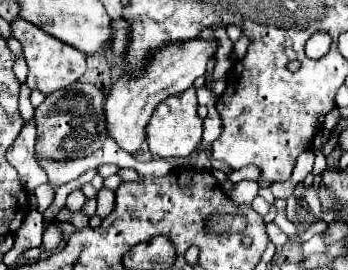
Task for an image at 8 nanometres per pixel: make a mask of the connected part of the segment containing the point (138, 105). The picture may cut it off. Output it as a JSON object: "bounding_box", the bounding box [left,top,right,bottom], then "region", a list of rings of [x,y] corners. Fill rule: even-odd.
{"bounding_box":[103,37,219,153],"region":[[[199,37],[179,41],[179,43],[167,43],[149,53],[149,63],[145,65],[145,71],[137,75],[123,73],[119,81],[111,87],[105,99],[103,111],[105,111],[105,121],[107,121],[107,135],[115,139],[115,143],[123,147],[125,151],[135,153],[145,141],[145,125],[153,113],[153,107],[157,107],[155,103],[191,87],[195,79],[205,73],[207,61],[213,59],[217,45],[219,45],[217,39],[205,41]]]}

